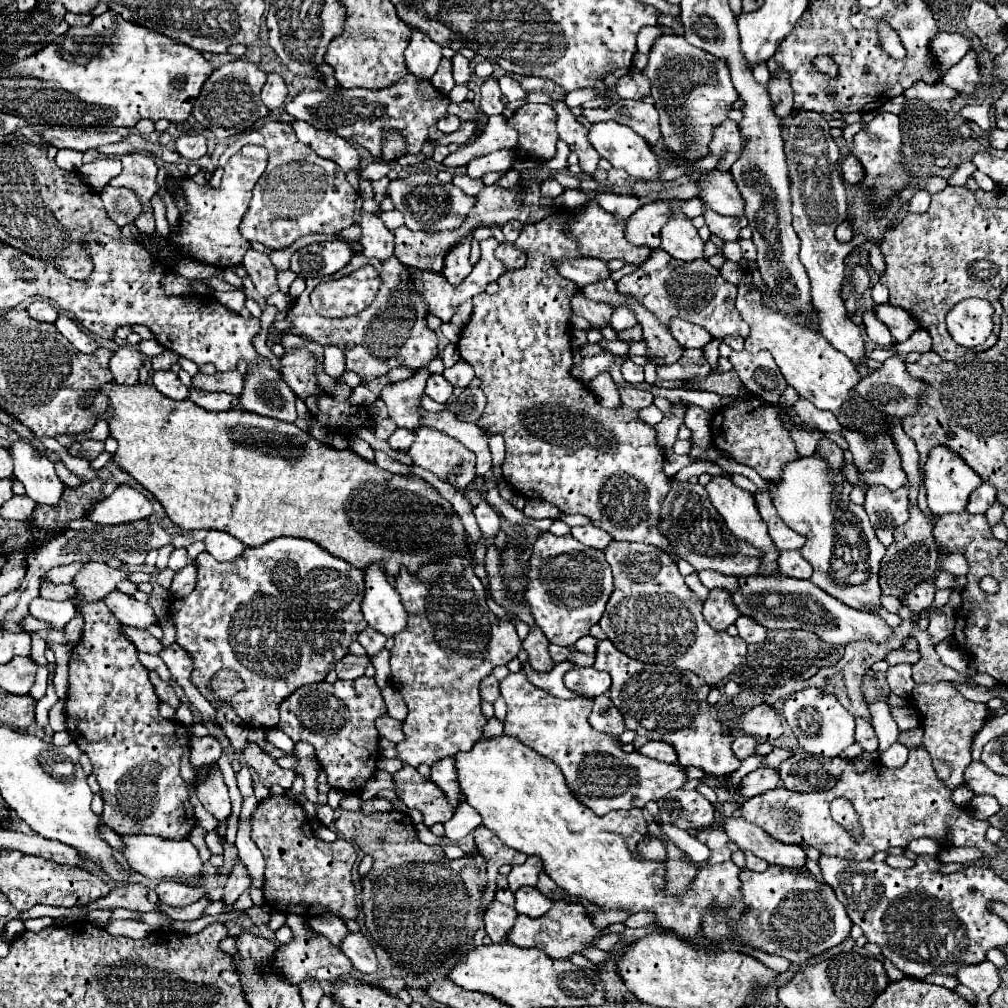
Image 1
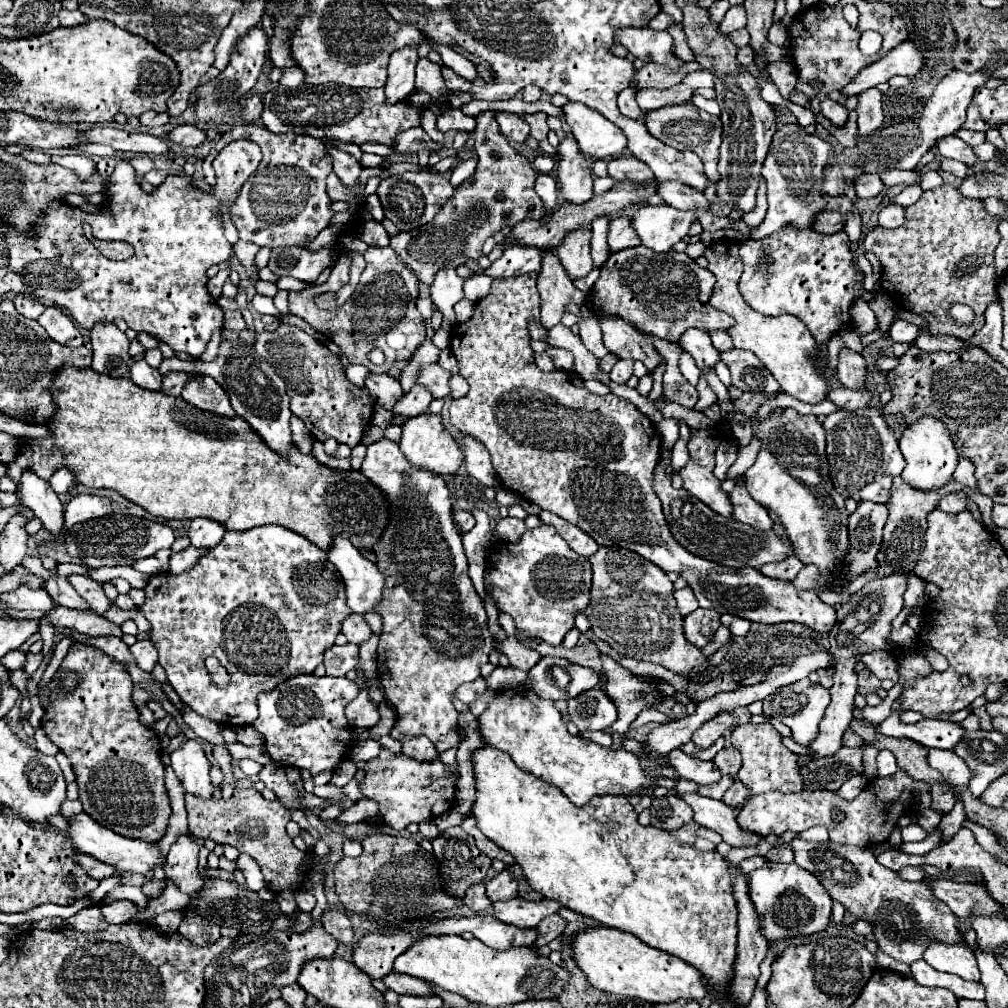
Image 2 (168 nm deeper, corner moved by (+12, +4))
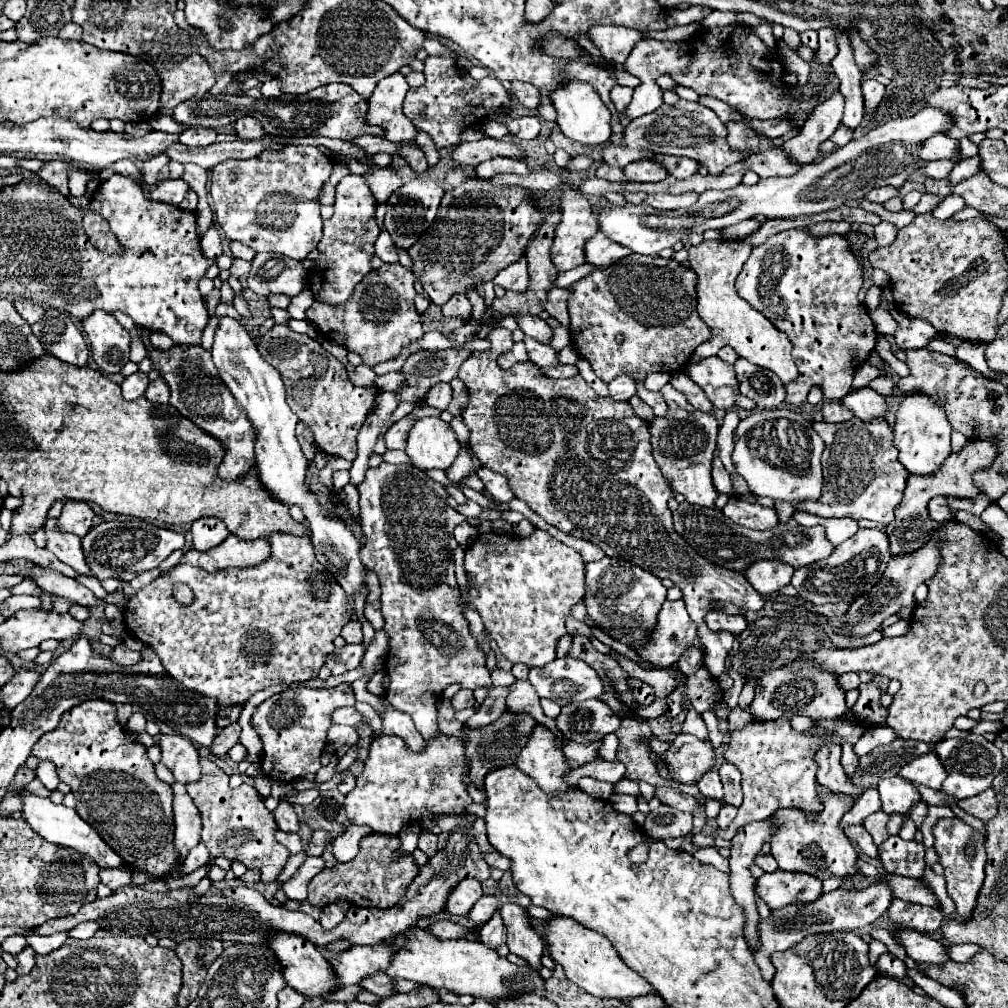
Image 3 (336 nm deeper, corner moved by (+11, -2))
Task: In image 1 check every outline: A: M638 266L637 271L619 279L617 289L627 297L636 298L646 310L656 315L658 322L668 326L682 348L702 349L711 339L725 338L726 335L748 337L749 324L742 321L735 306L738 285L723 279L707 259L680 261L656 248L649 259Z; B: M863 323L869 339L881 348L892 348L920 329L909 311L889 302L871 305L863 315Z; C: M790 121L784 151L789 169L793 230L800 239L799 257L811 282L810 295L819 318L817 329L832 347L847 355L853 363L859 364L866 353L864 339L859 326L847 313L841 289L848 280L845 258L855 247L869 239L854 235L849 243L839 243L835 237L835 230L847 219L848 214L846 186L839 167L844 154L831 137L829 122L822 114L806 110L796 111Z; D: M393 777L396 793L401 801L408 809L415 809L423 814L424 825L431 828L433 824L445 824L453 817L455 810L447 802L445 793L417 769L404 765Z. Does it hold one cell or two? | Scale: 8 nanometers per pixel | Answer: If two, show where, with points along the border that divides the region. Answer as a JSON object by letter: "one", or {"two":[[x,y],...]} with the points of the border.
{"A":{"two":[[668,325],[667,323],[673,317],[680,317],[702,326],[714,337]]},"B":{"two":[[872,307],[875,315],[888,329],[895,342]]},"C":"one","D":"one"}

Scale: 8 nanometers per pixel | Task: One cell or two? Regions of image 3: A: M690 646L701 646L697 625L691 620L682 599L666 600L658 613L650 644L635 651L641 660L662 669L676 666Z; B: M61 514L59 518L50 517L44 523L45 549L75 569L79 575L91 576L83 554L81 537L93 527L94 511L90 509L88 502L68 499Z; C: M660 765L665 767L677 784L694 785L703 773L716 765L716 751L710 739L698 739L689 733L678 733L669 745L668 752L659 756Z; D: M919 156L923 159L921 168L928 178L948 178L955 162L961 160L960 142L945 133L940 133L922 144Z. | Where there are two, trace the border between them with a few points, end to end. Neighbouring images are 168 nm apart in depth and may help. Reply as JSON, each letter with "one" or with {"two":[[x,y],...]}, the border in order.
{"A":"one","B":{"two":[[58,518],[57,525],[63,531],[76,534],[80,538]]},"C":"one","D":{"two":[[923,162],[936,159],[949,159],[954,162]]}}

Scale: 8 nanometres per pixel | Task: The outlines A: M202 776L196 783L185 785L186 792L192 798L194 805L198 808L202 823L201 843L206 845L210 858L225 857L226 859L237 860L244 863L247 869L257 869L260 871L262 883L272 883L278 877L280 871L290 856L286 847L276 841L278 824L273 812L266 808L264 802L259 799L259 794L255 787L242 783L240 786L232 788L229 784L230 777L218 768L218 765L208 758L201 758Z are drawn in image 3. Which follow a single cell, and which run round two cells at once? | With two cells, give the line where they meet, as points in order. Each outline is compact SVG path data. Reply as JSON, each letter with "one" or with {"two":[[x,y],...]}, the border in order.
{"A":"one"}

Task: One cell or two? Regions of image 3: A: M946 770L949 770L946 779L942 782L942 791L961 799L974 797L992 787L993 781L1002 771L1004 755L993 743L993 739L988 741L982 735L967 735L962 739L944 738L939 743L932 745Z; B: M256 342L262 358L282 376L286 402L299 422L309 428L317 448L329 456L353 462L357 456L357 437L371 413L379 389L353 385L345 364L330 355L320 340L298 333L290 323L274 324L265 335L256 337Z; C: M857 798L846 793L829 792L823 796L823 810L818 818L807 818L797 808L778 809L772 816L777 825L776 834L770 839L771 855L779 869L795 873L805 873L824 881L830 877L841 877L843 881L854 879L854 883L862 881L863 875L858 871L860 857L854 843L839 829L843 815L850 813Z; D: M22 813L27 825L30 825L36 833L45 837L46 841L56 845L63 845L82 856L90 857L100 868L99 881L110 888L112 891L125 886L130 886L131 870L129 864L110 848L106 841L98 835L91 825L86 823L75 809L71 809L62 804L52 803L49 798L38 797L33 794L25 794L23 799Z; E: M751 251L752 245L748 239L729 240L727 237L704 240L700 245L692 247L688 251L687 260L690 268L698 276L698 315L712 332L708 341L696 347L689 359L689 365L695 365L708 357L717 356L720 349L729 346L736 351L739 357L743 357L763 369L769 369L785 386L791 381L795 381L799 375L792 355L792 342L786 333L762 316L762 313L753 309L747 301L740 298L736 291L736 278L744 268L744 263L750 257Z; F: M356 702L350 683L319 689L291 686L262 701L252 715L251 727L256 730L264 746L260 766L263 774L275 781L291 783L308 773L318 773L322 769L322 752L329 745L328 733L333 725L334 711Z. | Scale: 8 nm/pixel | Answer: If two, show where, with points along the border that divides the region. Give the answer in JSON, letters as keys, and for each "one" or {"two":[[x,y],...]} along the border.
{"A":"one","B":"one","C":"one","D":{"two":[[100,868],[115,868],[129,868]]},"E":"one","F":"one"}

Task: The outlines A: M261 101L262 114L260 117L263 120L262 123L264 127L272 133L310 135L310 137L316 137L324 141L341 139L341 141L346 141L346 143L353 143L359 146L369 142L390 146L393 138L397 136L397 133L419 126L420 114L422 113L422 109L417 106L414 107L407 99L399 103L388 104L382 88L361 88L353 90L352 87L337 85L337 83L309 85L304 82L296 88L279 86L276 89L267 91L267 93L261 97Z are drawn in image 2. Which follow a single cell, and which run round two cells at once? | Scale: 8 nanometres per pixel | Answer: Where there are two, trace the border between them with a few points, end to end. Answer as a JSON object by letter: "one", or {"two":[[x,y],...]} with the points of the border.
{"A":"one"}

